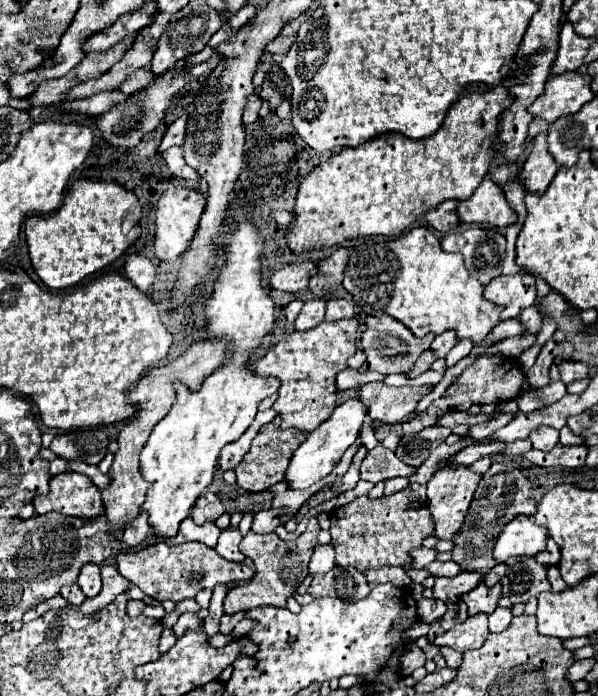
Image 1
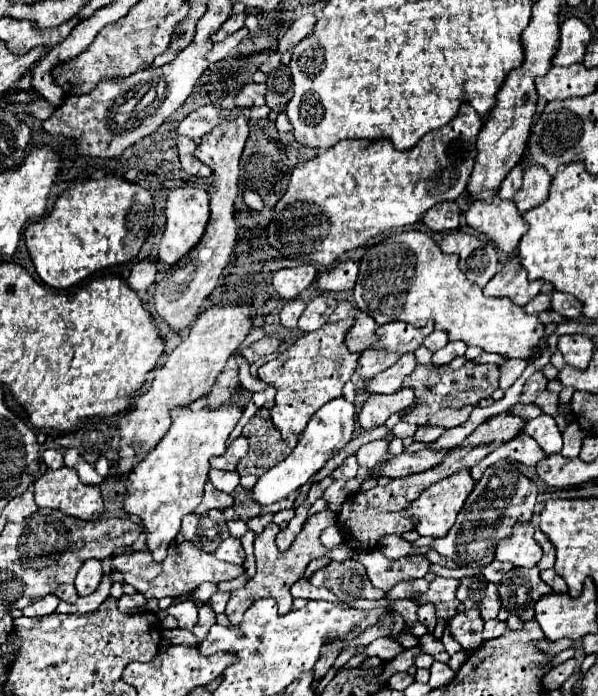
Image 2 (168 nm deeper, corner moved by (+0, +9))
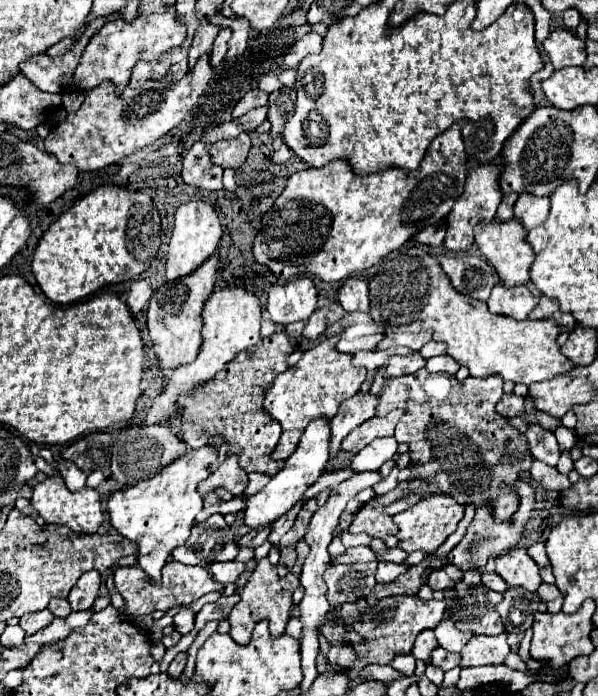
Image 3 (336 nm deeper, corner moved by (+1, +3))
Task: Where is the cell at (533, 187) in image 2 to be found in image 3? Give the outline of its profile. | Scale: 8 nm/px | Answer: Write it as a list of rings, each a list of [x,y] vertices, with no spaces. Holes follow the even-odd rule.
[[[522,194],[514,204],[514,218],[518,218],[526,230],[540,226],[550,212],[550,200],[532,194]]]

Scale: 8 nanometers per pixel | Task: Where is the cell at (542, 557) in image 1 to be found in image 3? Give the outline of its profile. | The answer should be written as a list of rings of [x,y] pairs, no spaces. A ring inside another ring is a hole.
[[[538,542],[538,544],[534,544],[534,546],[530,546],[528,548],[528,554],[530,554],[530,558],[538,564],[538,568],[542,570],[542,568],[546,568],[550,562],[548,562],[548,556],[546,556],[546,548],[544,548],[544,544],[542,542]]]

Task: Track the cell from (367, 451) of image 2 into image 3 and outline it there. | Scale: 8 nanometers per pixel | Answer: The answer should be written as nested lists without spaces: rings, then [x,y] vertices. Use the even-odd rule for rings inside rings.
[[[349,467],[347,469],[331,473],[323,472],[318,480],[310,488],[308,488],[302,498],[302,501],[304,503],[326,489],[331,490],[332,488],[334,488],[334,486],[337,486],[344,480],[352,477],[356,472],[354,472],[354,470]]]

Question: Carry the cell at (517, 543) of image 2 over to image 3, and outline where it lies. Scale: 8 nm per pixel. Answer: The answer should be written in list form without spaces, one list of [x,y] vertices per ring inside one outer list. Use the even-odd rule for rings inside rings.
[[[514,548],[496,558],[496,572],[504,578],[508,588],[524,588],[534,594],[542,584],[540,568],[524,548]]]

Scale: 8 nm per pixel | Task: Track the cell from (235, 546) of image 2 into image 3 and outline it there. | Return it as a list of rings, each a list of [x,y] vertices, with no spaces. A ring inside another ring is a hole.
[[[232,560],[232,562],[216,562],[210,566],[210,574],[216,582],[220,584],[230,584],[230,582],[236,582],[238,576],[246,570],[246,564],[238,562],[238,560]]]

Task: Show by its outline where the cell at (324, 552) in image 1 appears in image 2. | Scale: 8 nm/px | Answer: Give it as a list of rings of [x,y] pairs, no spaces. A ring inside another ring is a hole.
[[[329,526],[329,528],[325,528],[323,530],[323,534],[321,534],[321,544],[325,546],[325,548],[335,548],[335,546],[339,546],[343,542],[343,534],[341,534],[341,530],[339,530],[339,526]]]

